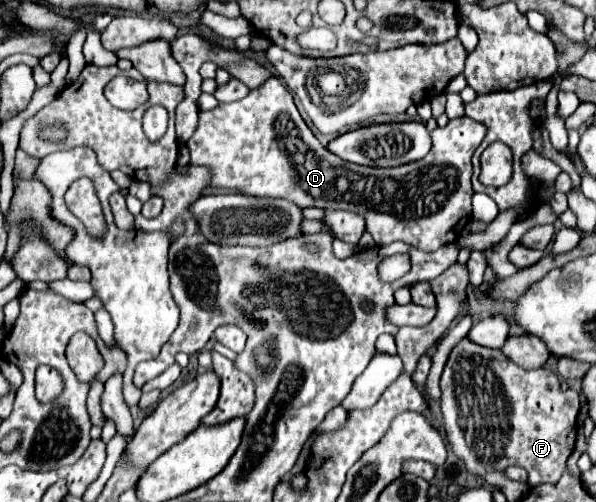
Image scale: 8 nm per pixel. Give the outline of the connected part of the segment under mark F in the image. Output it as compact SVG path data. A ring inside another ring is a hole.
M464 338L460 344L454 346L454 350L450 352L450 358L444 366L444 372L442 372L442 380L440 380L440 390L442 390L442 430L446 432L446 438L454 450L454 454L466 464L466 470L474 476L474 478L482 478L486 476L488 472L504 472L508 466L522 466L526 472L528 472L528 484L530 486L538 486L538 484L554 484L556 480L560 480L560 476L564 474L566 470L566 460L568 456L572 454L574 450L574 444L576 444L576 426L574 422L578 420L578 412L580 412L580 394L576 390L566 390L562 392L560 390L560 380L554 372L546 370L546 368L538 368L538 370L524 370L520 366L516 366L512 360L508 360L502 350L490 350L490 348L484 348L484 346L478 346L478 344L472 344L468 338Z

